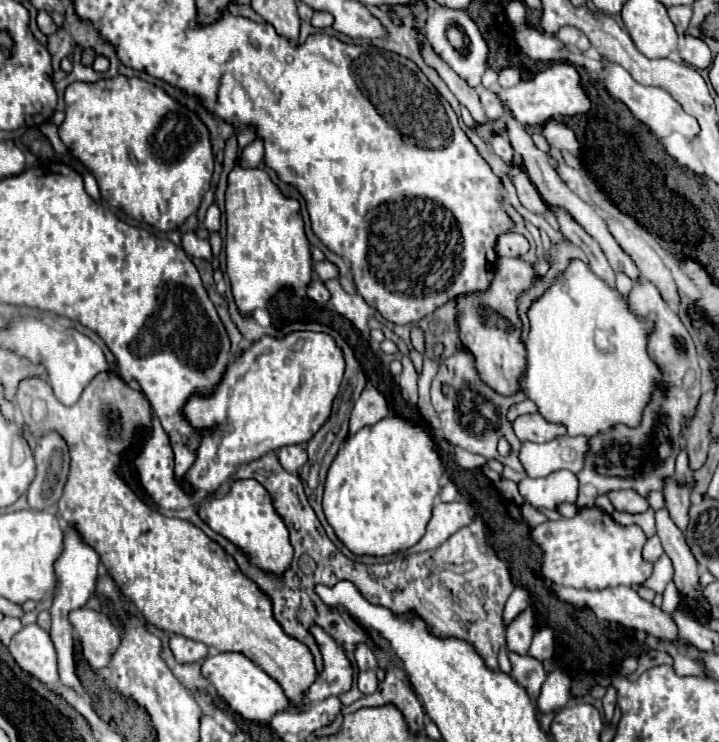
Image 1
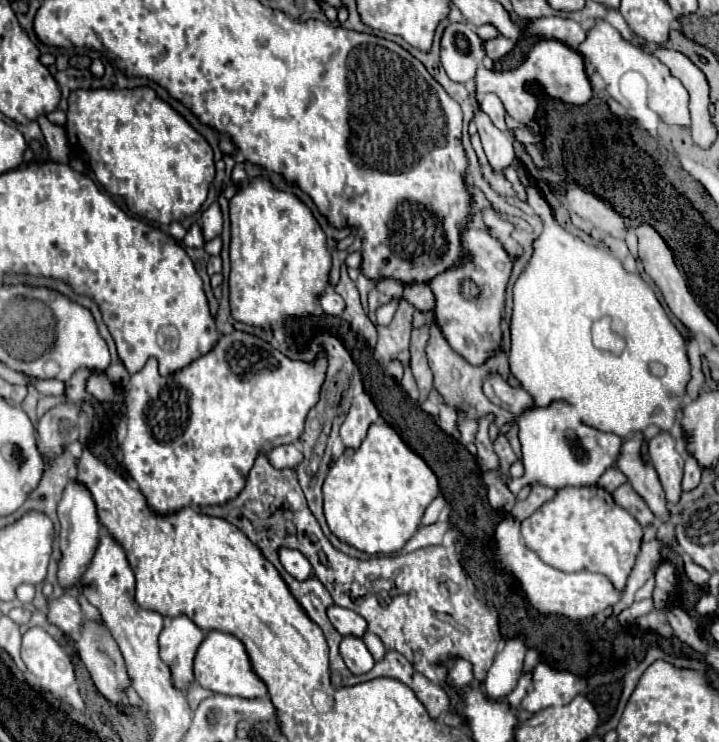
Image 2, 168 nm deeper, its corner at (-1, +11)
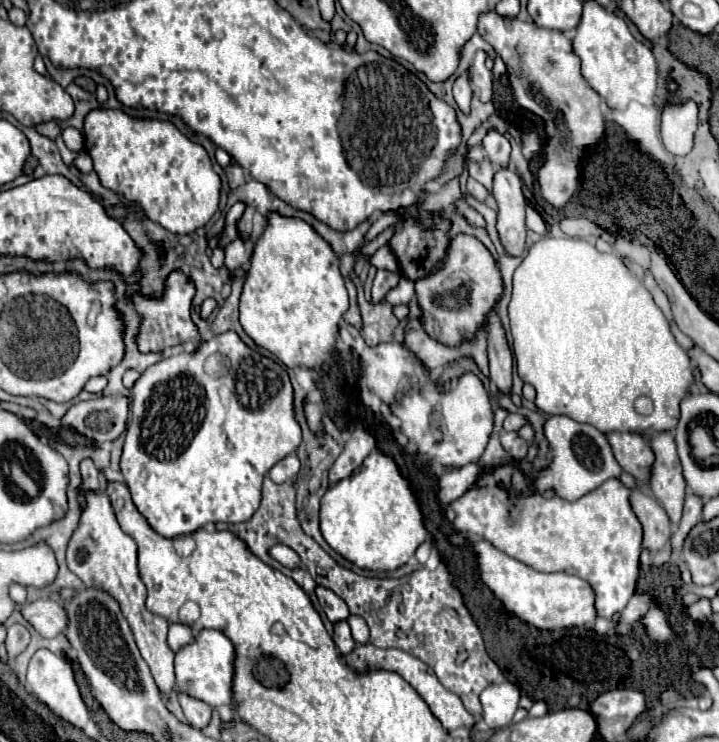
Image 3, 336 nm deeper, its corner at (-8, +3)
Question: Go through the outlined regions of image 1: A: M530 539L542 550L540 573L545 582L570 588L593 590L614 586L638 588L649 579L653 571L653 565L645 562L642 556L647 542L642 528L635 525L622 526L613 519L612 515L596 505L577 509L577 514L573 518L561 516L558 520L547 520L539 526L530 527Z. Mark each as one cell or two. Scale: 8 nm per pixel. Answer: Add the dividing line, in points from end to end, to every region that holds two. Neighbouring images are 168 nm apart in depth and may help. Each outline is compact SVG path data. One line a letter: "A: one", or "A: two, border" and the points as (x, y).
A: one

